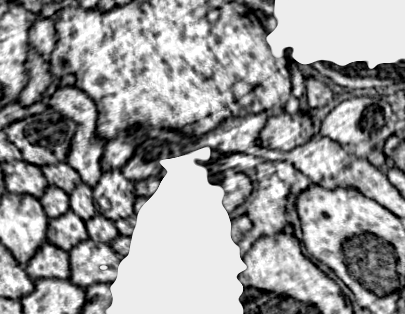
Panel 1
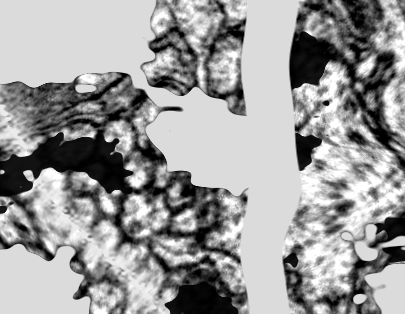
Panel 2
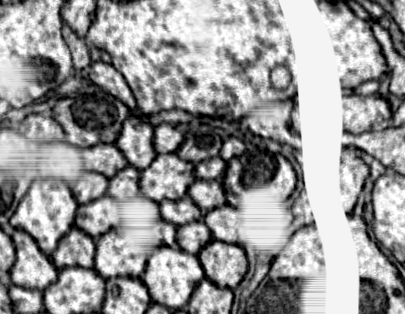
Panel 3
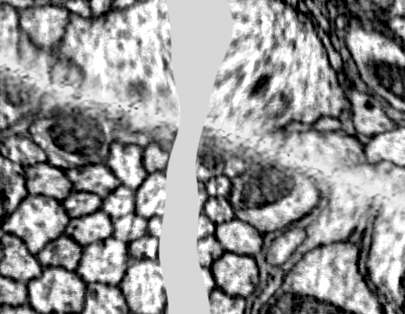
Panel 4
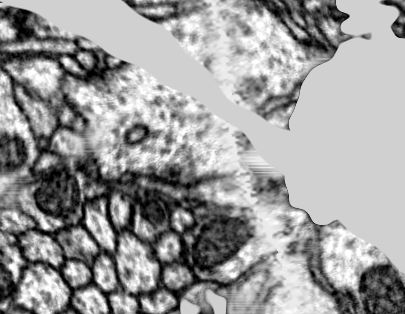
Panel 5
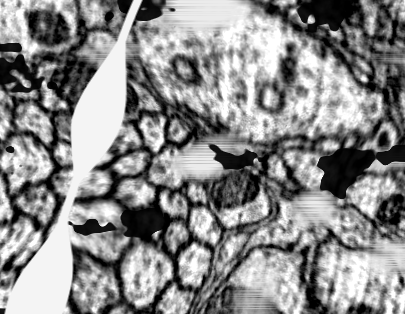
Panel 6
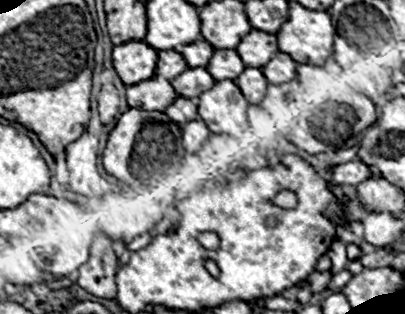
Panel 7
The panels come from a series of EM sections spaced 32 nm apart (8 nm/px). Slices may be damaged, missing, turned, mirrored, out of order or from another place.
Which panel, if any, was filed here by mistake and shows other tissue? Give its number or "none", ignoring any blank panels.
none

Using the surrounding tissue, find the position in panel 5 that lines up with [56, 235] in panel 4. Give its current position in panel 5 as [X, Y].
[63, 308]

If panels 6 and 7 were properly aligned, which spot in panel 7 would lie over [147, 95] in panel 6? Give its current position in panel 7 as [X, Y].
[305, 144]

